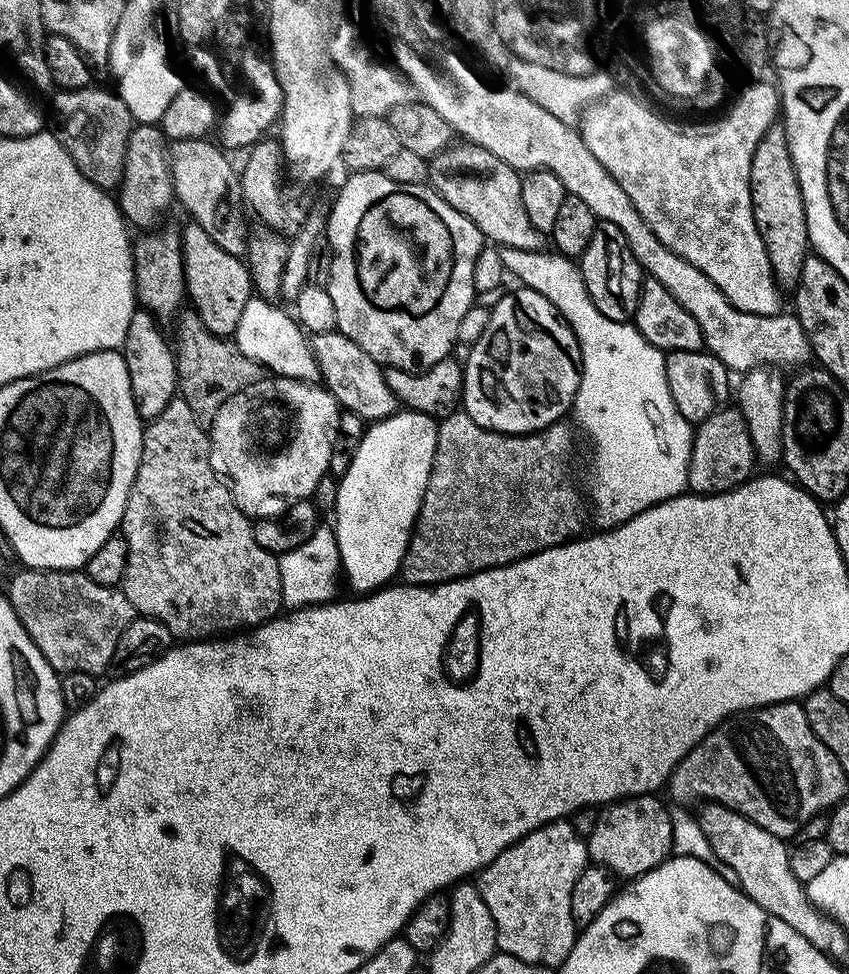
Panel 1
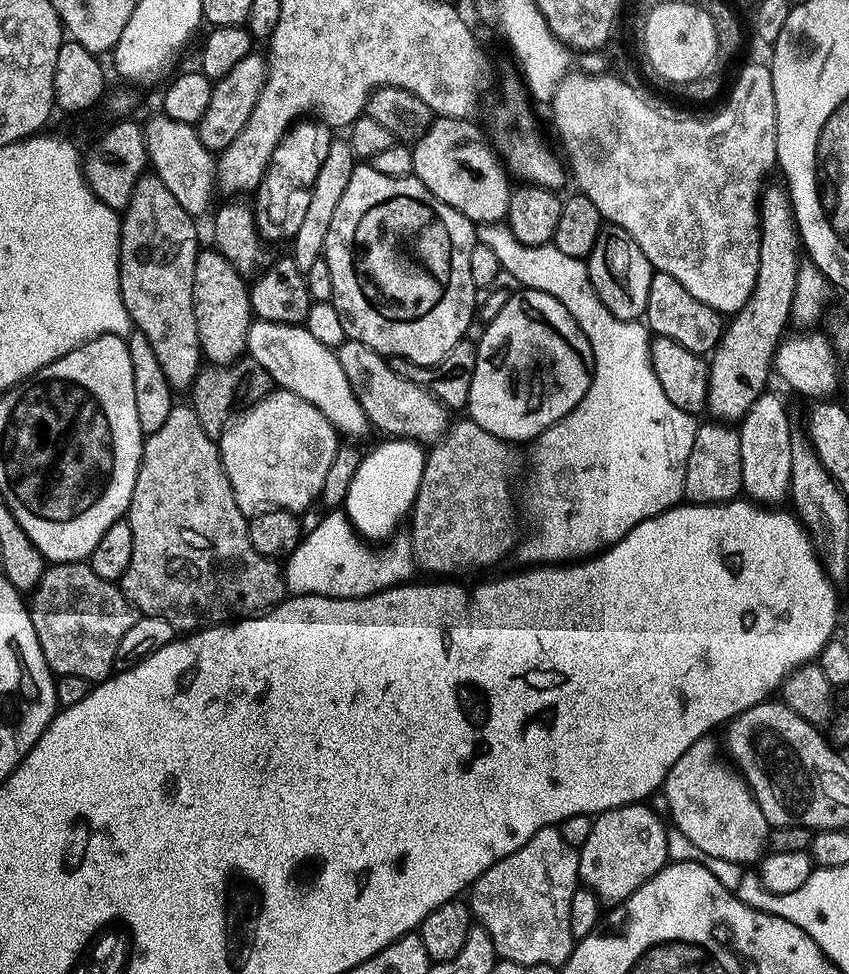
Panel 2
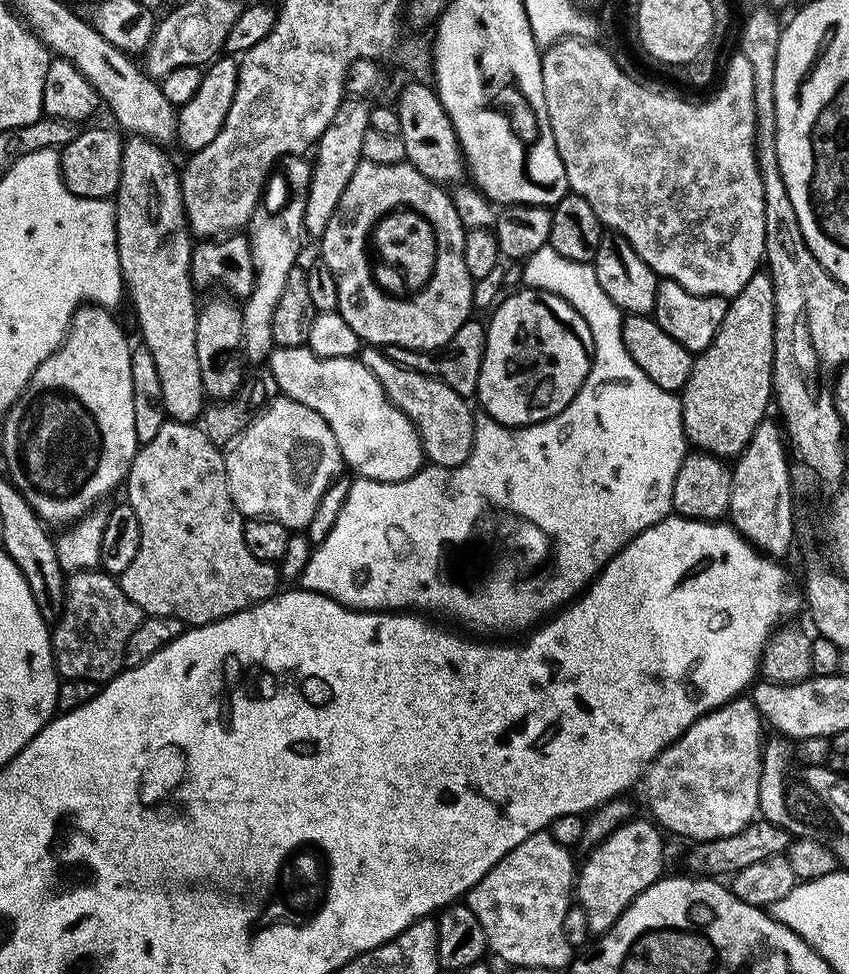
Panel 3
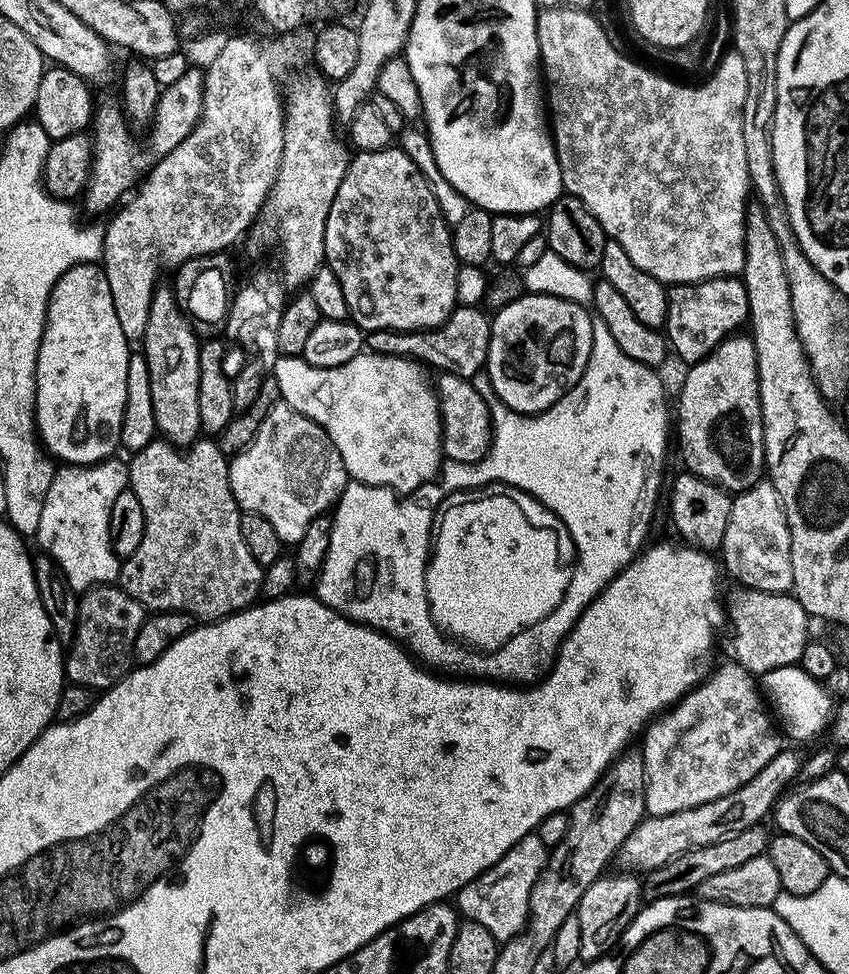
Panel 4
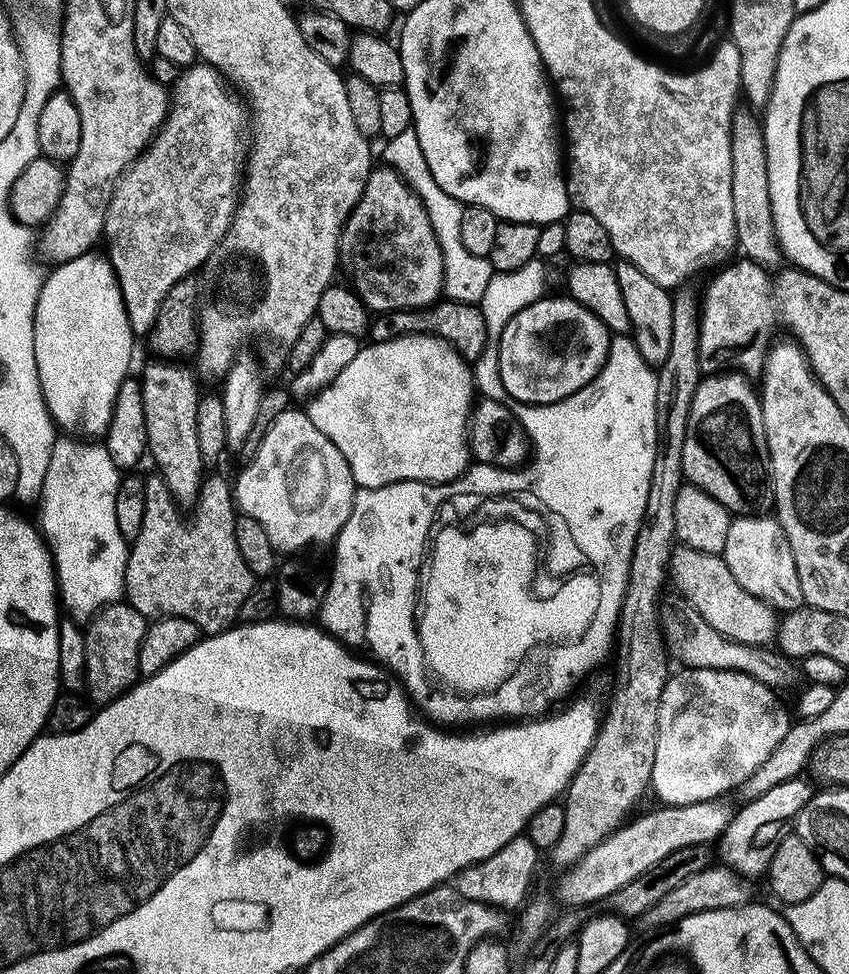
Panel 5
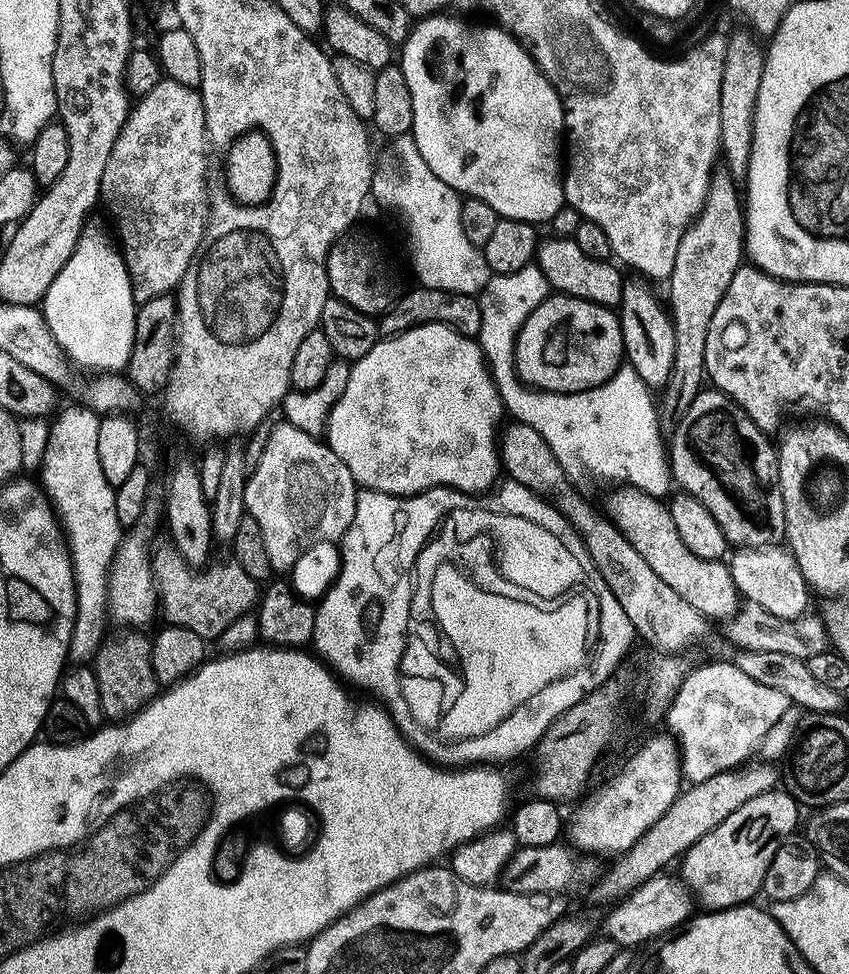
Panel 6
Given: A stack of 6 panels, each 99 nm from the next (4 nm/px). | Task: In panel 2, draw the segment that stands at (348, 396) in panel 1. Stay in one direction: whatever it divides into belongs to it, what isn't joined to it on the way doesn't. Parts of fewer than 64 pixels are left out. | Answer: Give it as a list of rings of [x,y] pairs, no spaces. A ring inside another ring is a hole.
[[[345,339],[344,343],[335,349],[335,354],[350,382],[353,394],[358,398],[362,410],[374,428],[381,428],[389,437],[414,440],[424,446],[434,445],[448,431],[448,405],[424,385],[415,384],[394,374],[387,359],[379,352],[370,350],[370,346],[362,346],[362,342],[357,340]]]

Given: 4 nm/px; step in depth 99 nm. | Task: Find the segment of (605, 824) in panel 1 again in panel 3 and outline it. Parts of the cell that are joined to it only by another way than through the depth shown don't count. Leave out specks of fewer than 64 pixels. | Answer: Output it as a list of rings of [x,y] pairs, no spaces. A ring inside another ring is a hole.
[[[633,818],[613,830],[579,867],[574,881],[574,896],[586,914],[586,926],[593,937],[609,932],[622,914],[656,880],[664,868],[664,840],[661,829],[651,819]]]

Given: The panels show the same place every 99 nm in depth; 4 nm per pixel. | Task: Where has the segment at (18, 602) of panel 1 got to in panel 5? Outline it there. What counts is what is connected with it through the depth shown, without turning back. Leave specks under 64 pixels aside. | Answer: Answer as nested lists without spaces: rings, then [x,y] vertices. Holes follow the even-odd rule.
[[[127,602],[107,604],[99,609],[96,616],[83,629],[86,642],[86,670],[84,682],[86,696],[93,705],[103,706],[109,703],[108,676],[112,676],[113,693],[127,692],[133,684],[141,679],[138,666],[138,650],[142,638],[146,634],[149,621],[134,606]]]

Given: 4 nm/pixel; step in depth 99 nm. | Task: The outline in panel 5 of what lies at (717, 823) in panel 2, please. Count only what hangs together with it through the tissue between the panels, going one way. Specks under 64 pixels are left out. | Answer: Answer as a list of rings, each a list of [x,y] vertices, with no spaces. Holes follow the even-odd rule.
[[[684,668],[680,673],[669,675],[666,686],[662,690],[662,702],[658,710],[658,742],[654,746],[654,770],[652,771],[651,791],[656,791],[656,796],[661,805],[677,804],[678,806],[686,806],[694,802],[706,802],[713,800],[719,796],[727,797],[731,788],[739,789],[749,778],[750,774],[754,774],[754,770],[758,770],[758,766],[762,766],[762,762],[766,762],[766,758],[770,758],[770,754],[774,754],[774,746],[778,746],[778,742],[782,742],[782,738],[786,738],[790,727],[790,719],[788,720],[788,712],[784,709],[784,704],[779,700],[777,693],[773,689],[762,686],[762,682],[754,682],[754,678],[750,678],[741,672],[731,672],[730,670],[702,670],[701,668]]]

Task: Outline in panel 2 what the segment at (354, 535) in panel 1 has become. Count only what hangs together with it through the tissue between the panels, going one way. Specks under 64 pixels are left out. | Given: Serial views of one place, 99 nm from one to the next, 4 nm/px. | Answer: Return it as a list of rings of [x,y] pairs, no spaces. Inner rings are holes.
[[[384,438],[373,452],[363,453],[342,508],[365,541],[387,541],[397,531],[400,519],[411,513],[422,482],[425,455],[425,449],[417,441],[405,438]]]

